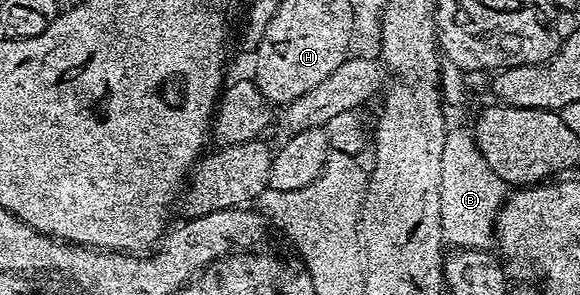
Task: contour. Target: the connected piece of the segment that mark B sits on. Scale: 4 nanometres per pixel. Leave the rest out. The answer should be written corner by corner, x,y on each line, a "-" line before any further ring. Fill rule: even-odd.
449,128
444,135
440,226
444,232
445,242
449,246
458,249
483,249
488,245
487,241
493,240
496,214
500,212
500,207
504,204
506,196
506,182
488,166
488,161
480,152
477,138
471,132
469,133
464,129

